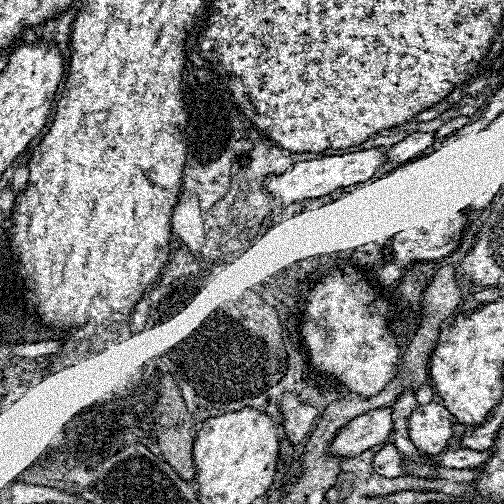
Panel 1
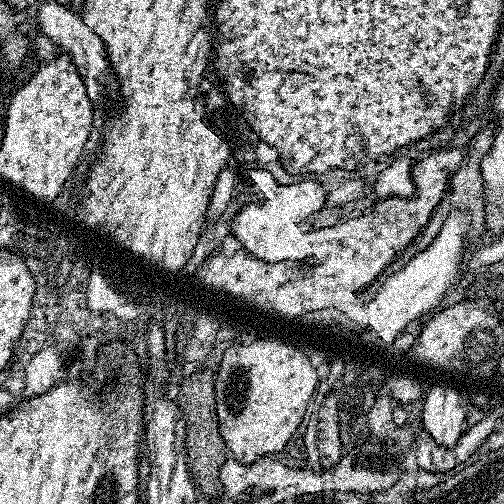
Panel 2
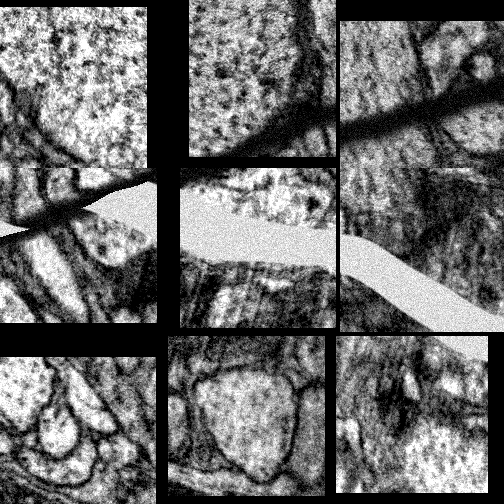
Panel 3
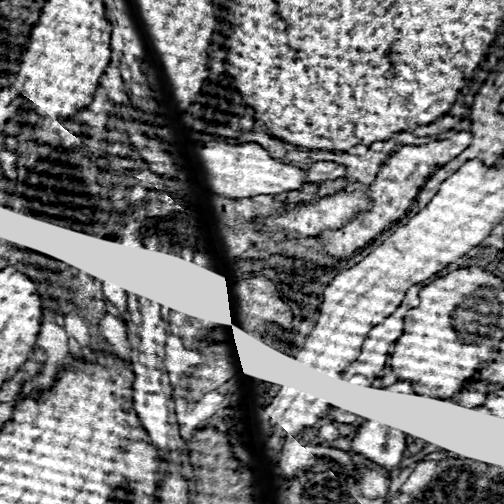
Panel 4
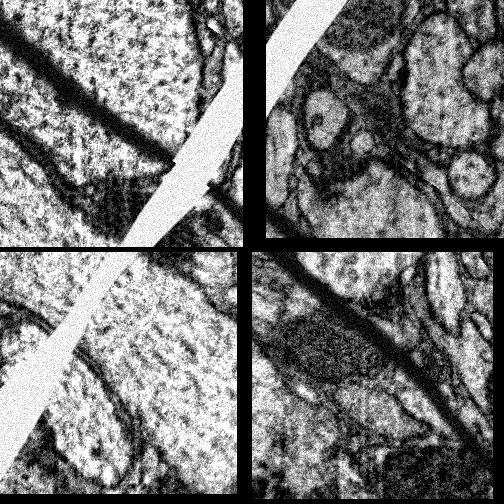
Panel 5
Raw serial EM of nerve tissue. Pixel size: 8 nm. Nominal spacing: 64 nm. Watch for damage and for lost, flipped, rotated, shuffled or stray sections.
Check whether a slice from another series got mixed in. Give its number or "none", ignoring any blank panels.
none

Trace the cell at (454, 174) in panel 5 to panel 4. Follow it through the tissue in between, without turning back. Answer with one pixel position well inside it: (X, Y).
(381, 440)

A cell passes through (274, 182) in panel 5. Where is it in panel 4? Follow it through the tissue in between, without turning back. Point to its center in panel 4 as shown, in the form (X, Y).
(243, 171)

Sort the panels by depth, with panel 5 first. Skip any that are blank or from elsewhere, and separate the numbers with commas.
5, 1, 3, 2, 4

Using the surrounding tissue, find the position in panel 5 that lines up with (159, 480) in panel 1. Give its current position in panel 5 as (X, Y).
(417, 457)

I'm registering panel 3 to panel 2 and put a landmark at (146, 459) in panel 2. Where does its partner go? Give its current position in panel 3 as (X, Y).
(354, 474)

